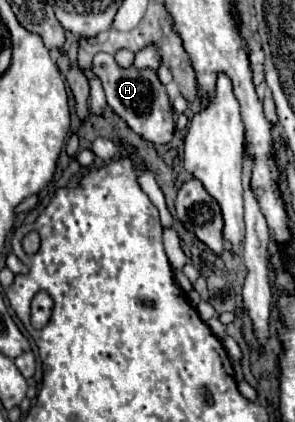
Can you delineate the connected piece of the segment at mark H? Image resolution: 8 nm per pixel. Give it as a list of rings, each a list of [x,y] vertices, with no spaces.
[[[99,52],[93,56],[93,74],[101,80],[109,108],[143,140],[153,144],[167,144],[173,138],[175,122],[171,102],[167,98],[165,86],[159,82],[157,72],[151,68],[121,68],[115,58],[107,52]]]

